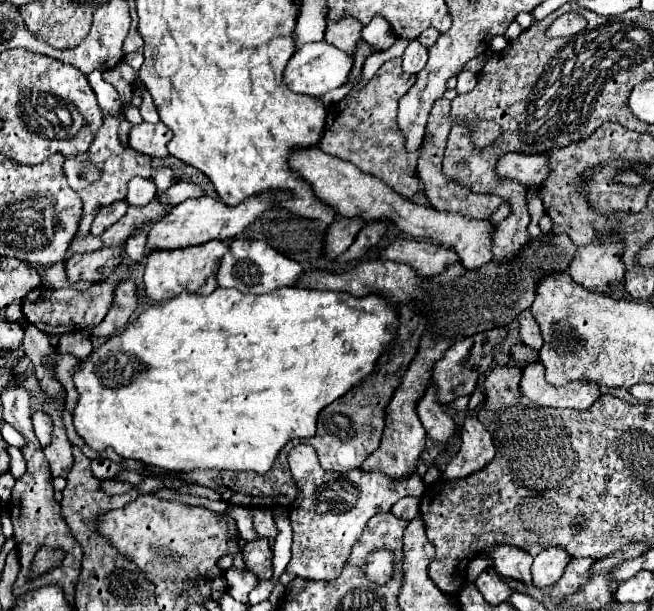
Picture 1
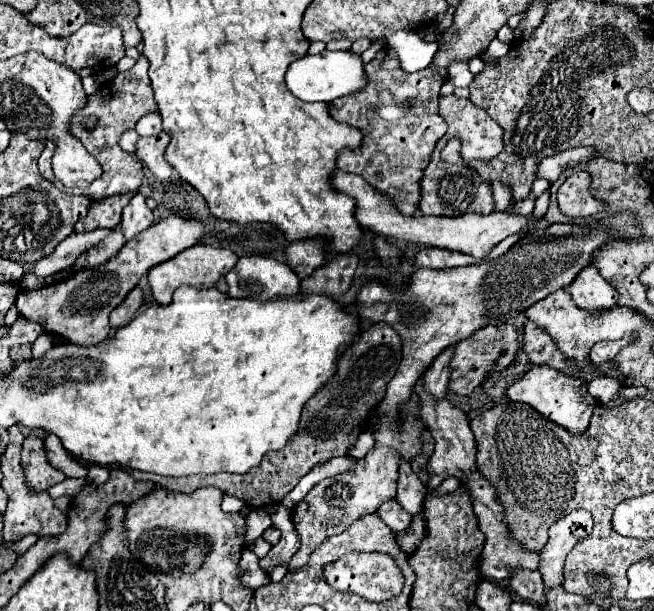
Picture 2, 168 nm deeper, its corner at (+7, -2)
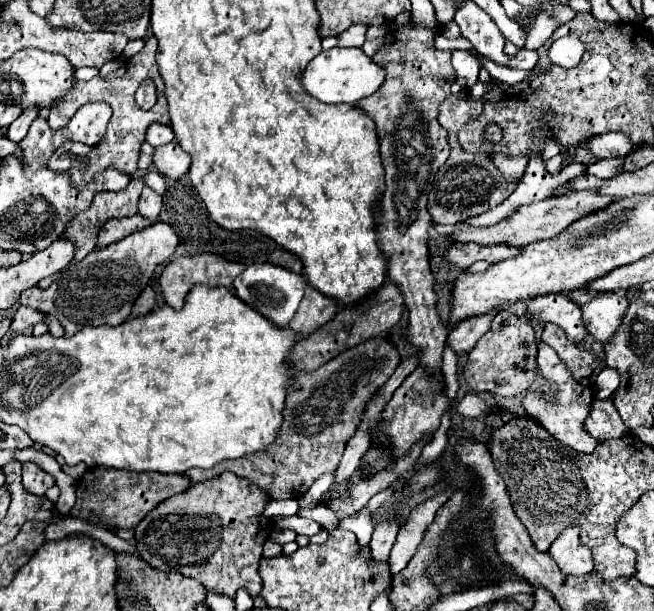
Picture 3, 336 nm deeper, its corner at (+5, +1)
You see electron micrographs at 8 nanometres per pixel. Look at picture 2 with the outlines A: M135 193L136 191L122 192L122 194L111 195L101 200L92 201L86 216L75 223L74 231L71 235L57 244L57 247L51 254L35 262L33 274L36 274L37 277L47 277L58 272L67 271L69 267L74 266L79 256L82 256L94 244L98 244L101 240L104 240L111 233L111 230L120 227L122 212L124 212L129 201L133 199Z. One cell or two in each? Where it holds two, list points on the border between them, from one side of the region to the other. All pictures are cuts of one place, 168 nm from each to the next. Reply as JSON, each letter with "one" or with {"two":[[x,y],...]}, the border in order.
{"A":{"two":[[110,230],[106,227],[99,227],[88,232],[73,231]]}}

